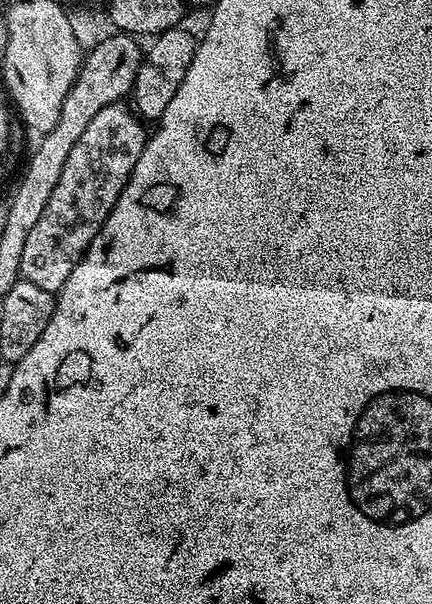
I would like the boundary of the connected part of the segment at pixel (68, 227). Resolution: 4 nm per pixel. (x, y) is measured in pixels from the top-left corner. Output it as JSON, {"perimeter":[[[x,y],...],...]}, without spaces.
{"perimeter":[[[119,100],[102,108],[86,124],[78,140],[74,140],[50,198],[34,228],[30,228],[26,244],[22,244],[20,276],[23,281],[59,292],[124,190],[146,141],[145,123],[124,104]]]}

